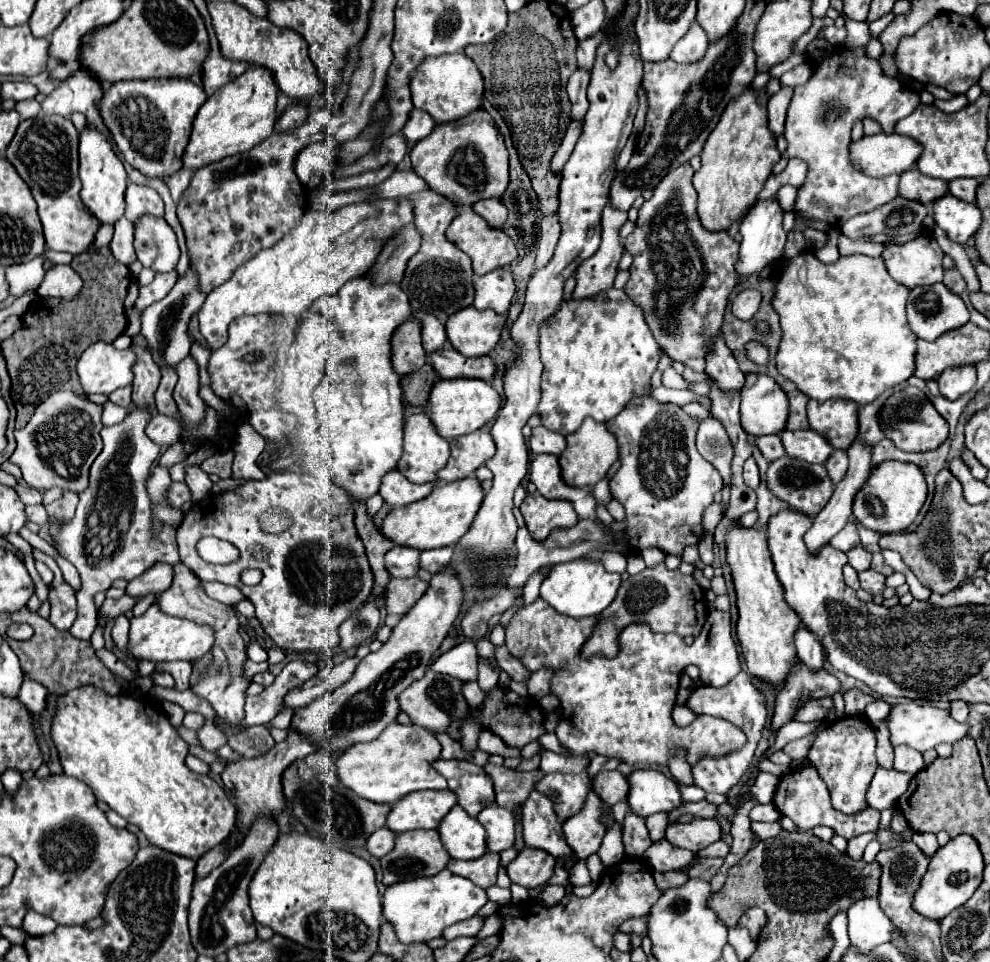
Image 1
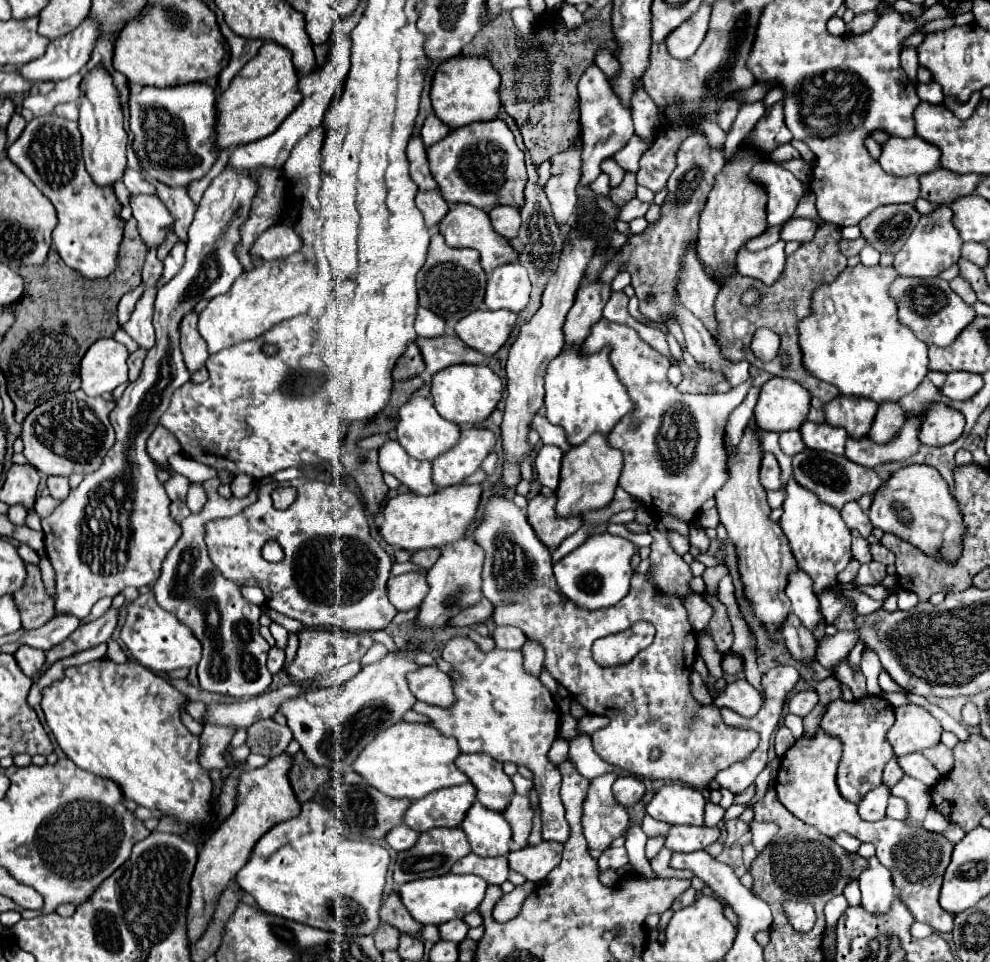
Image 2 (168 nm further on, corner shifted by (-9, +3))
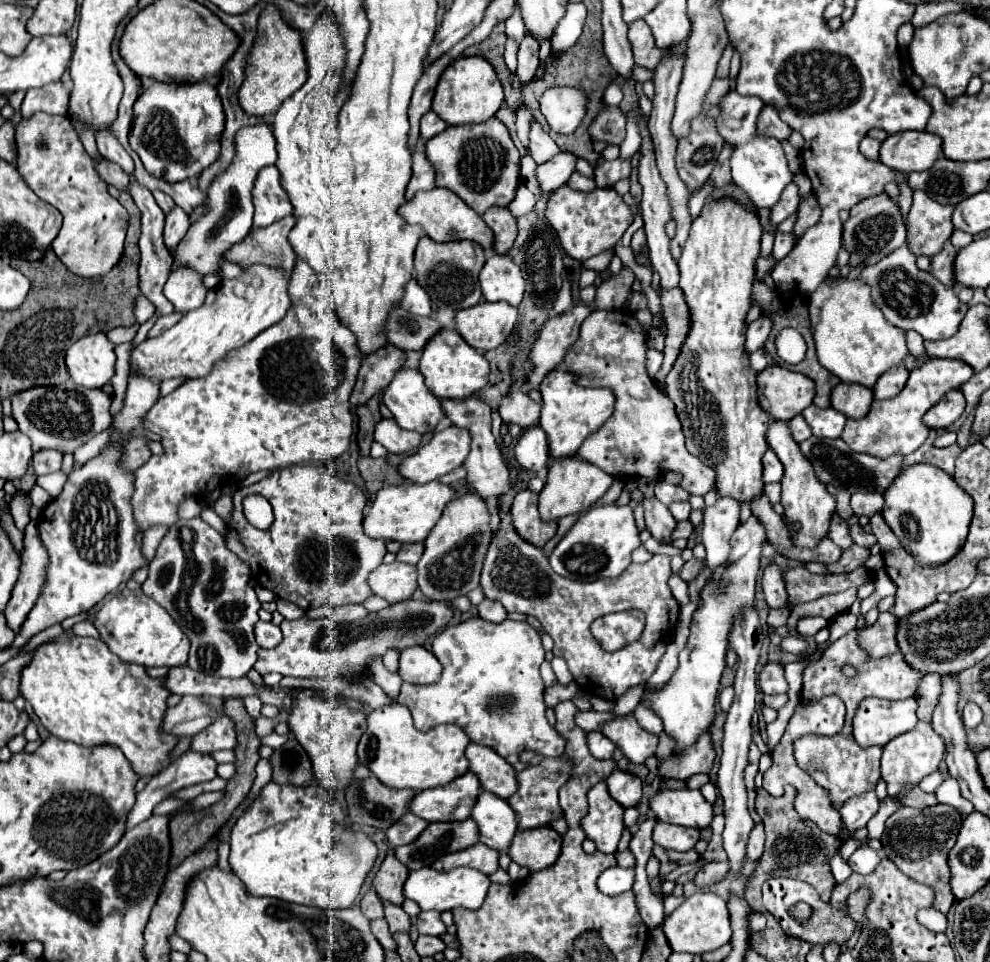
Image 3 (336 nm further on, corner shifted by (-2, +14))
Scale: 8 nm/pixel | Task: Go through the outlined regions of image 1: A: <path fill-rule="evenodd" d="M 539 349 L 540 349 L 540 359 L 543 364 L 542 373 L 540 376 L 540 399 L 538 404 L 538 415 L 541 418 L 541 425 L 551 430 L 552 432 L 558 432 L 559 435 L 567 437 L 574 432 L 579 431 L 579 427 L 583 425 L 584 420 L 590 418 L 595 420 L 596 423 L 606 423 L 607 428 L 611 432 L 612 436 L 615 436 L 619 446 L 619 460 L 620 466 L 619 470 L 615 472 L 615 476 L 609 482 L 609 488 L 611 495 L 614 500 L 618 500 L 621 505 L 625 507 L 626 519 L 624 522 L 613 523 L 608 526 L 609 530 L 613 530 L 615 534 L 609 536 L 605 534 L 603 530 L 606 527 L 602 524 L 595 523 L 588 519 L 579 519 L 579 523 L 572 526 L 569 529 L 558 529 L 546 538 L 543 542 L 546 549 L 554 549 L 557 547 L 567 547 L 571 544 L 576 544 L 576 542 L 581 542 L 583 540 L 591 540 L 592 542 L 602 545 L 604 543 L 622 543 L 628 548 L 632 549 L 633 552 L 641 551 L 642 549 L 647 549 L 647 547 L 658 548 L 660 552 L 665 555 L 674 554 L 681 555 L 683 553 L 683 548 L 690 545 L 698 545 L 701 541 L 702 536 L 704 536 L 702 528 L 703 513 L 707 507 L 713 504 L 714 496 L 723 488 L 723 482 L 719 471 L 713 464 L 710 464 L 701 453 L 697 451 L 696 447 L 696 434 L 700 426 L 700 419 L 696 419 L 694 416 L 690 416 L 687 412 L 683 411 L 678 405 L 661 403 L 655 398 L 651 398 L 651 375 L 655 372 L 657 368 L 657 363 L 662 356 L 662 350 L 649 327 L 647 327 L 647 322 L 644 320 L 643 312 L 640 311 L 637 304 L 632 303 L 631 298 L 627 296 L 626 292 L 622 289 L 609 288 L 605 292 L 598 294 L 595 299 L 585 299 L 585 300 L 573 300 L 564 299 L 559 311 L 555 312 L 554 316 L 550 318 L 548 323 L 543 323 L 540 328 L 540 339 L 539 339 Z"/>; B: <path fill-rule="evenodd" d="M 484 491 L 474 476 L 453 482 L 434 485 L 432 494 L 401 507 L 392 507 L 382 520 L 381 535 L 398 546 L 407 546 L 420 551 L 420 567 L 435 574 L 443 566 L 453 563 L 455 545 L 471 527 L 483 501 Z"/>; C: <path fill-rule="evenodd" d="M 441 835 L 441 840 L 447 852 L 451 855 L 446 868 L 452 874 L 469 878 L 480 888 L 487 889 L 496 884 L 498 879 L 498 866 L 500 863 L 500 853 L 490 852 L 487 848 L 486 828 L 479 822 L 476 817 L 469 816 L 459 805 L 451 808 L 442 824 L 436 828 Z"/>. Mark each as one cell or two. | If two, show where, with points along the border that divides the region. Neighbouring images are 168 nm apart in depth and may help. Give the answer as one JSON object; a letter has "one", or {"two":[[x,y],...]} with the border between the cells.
{"A":{"two":[[650,391],[648,390],[633,397],[613,419],[606,423]]},"B":{"two":[[454,546],[452,544],[444,545],[420,551]]},"C":{"two":[[488,851],[474,859],[451,858]]}}

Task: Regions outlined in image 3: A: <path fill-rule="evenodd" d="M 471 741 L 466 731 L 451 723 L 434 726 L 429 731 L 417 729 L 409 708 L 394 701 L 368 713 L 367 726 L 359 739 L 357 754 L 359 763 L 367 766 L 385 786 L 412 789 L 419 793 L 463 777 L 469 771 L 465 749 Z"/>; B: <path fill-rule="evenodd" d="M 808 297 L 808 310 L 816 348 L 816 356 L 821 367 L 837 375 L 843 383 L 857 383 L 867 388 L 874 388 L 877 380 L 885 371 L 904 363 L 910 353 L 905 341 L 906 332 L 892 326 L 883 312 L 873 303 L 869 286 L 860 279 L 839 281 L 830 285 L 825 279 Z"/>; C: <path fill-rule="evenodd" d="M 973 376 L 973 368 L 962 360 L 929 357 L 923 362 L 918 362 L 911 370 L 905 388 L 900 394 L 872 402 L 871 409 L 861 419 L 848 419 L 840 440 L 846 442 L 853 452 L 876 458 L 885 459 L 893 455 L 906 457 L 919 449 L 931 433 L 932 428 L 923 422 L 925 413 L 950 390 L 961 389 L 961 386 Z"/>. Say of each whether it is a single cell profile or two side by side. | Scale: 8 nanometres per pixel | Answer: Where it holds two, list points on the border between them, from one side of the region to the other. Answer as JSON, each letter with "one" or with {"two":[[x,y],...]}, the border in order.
{"A":"one","B":"one","C":"one"}

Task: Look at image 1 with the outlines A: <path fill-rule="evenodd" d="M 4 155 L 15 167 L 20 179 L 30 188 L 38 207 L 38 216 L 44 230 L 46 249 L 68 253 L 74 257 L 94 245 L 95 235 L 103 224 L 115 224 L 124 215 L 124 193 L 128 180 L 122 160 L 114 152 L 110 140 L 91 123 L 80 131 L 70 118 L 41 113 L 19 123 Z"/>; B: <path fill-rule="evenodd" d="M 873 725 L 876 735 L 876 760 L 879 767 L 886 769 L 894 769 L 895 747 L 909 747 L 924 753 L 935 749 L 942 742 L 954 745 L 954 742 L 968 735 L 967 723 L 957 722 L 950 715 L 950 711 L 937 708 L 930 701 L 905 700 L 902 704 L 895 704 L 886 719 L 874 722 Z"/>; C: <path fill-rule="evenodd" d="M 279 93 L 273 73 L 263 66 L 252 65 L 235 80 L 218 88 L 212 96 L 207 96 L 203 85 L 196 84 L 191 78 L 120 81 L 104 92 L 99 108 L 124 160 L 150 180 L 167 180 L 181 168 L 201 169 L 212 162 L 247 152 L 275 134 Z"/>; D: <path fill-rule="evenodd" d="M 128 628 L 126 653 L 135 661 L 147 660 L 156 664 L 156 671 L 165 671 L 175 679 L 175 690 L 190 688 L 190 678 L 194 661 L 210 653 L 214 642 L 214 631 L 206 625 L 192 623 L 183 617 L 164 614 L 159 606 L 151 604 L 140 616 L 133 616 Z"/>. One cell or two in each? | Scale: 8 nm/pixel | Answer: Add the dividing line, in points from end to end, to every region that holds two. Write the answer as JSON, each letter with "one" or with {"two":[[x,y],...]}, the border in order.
{"A":{"two":[[78,131],[76,168],[81,183],[79,196],[82,203],[101,225]]},"B":{"two":[[886,719],[888,739],[893,749]]},"C":{"two":[[208,96],[194,115],[190,135],[182,154],[182,165],[184,167]]},"D":{"two":[[192,662],[190,660],[174,660],[172,662],[159,662],[156,664]]}}

